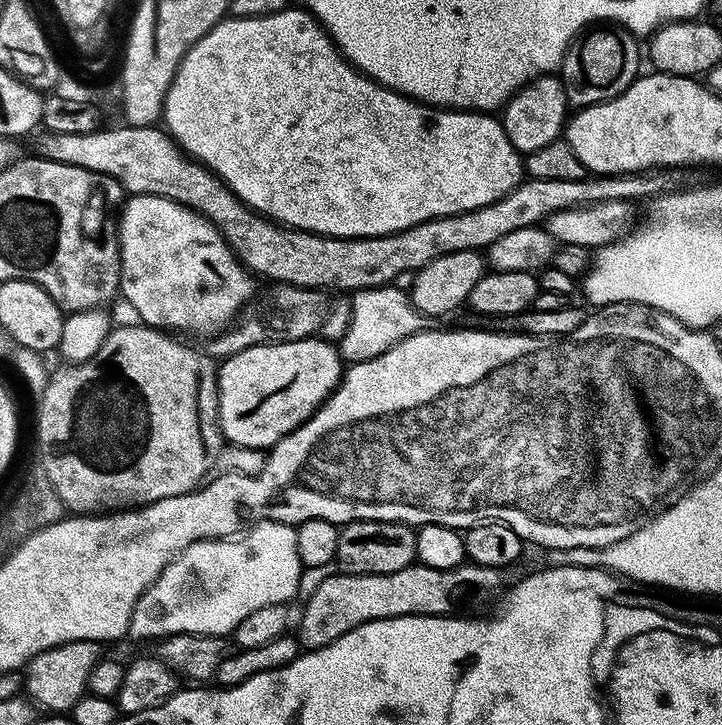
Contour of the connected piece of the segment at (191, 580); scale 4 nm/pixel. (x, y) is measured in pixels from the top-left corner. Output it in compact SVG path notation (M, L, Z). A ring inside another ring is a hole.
M262 520L258 524L252 525L247 533L239 538L229 538L227 540L198 540L180 555L166 570L162 570L160 579L157 583L151 584L142 594L142 598L136 604L135 619L139 621L134 628L134 636L140 640L159 641L165 636L181 636L190 634L191 636L228 636L235 633L238 622L246 618L246 614L254 614L254 610L262 610L262 606L274 606L275 604L288 604L292 596L292 560L294 564L294 528L290 524L279 524L273 520Z

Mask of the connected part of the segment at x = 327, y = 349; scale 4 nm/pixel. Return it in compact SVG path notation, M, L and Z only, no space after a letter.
M320 339L255 344L219 365L218 418L220 432L229 445L273 448L286 434L305 424L331 396L346 368L337 345Z

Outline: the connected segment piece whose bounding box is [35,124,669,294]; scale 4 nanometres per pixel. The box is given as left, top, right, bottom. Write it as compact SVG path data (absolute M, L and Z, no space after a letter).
M133 124L119 127L120 128L105 128L105 126L100 126L95 132L87 132L86 134L58 134L57 132L44 130L35 137L35 139L37 138L36 148L40 151L37 153L46 160L62 162L66 166L78 166L82 170L90 170L91 172L97 172L98 174L106 174L110 178L117 180L120 185L124 187L125 193L134 196L161 196L162 198L170 198L174 202L178 202L183 208L189 208L190 211L196 212L200 216L204 216L221 232L224 236L225 242L227 242L232 248L233 254L240 259L240 263L252 273L253 277L260 278L260 276L265 276L266 279L272 280L271 282L275 282L276 284L293 284L299 288L314 288L317 290L333 290L332 288L337 288L338 291L347 292L347 294L362 291L363 288L391 285L392 280L396 279L398 275L403 273L405 270L417 273L430 262L434 262L434 258L442 258L446 254L454 254L455 252L480 252L481 250L487 250L487 248L496 242L498 238L503 238L506 234L514 234L514 230L522 230L523 228L531 228L539 225L541 222L547 220L550 214L554 214L558 210L576 208L579 204L593 204L594 202L602 202L603 200L626 200L629 202L635 202L635 200L645 199L644 201L647 201L648 199L661 195L661 193L669 187L669 185L667 186L668 180L664 177L664 174L625 174L622 176L597 176L592 174L583 180L535 180L525 178L521 180L520 184L514 190L510 190L510 194L506 194L502 198L498 198L498 202L490 202L486 206L475 208L469 212L459 212L453 216L443 216L442 218L427 220L418 226L410 226L406 230L395 232L394 234L386 234L385 236L363 236L362 238L319 236L313 232L303 232L297 228L285 228L283 224L277 224L275 220L269 220L267 216L262 216L259 212L255 212L255 210L250 206L246 206L234 193L232 193L232 191L230 191L229 188L224 185L224 183L219 180L217 176L214 175L214 173L212 173L212 171L205 166L205 164L202 164L199 160L189 156L188 153L185 152L184 149L168 135L167 131L165 131L163 127L153 126L151 128L147 128L146 126L134 126Z

